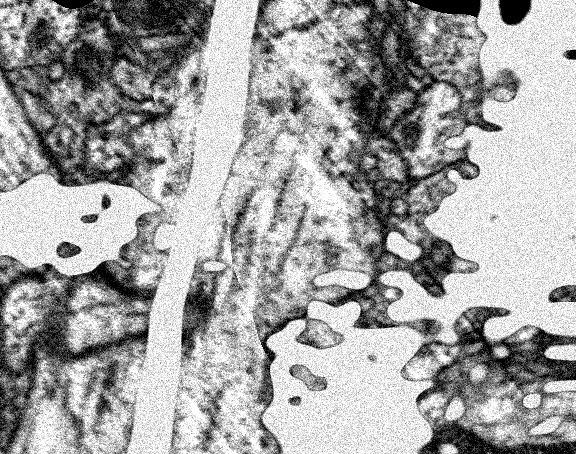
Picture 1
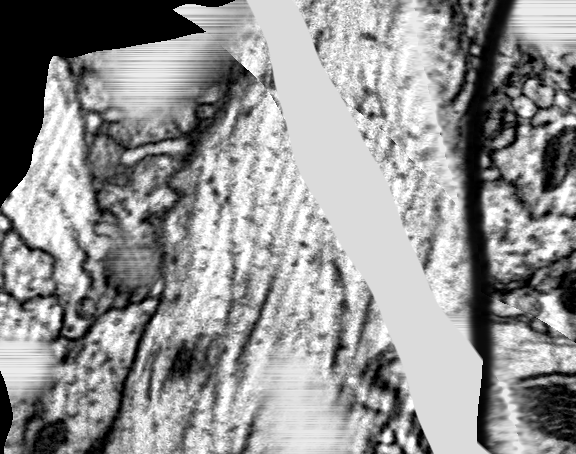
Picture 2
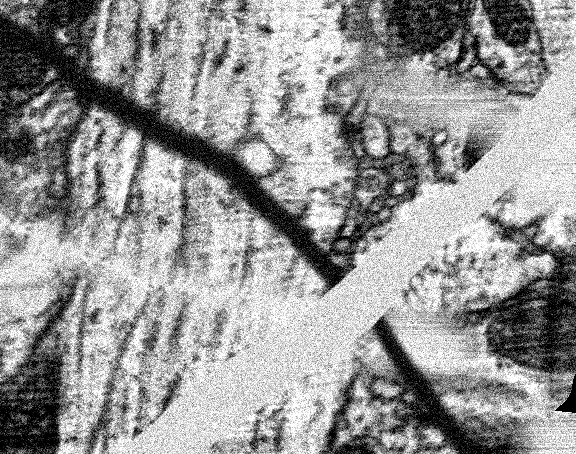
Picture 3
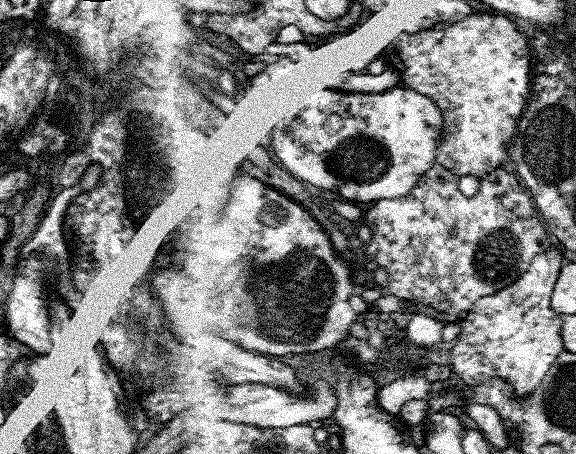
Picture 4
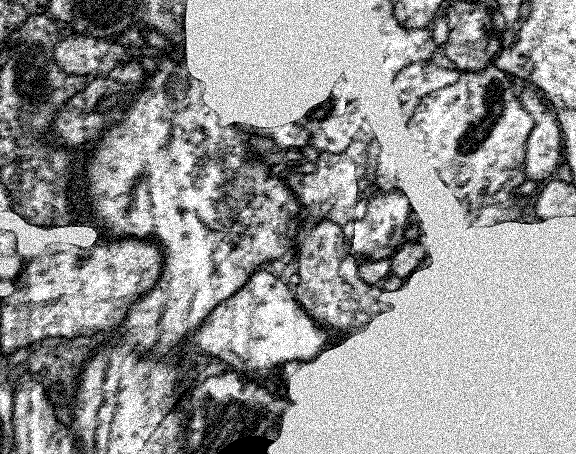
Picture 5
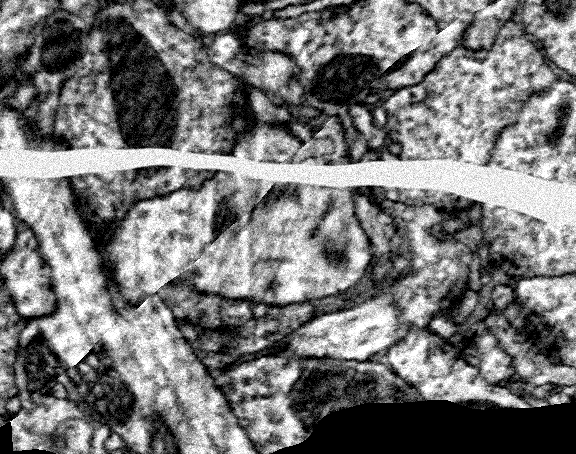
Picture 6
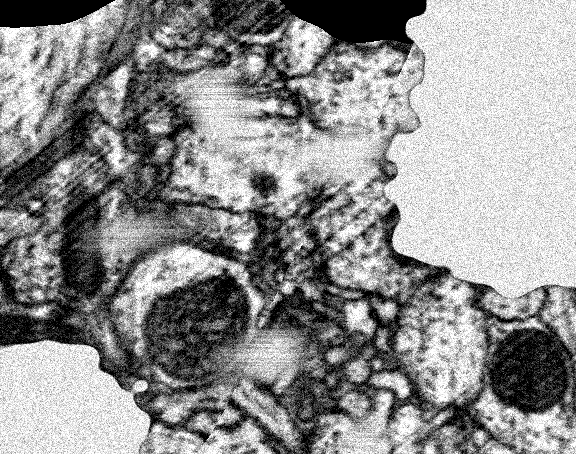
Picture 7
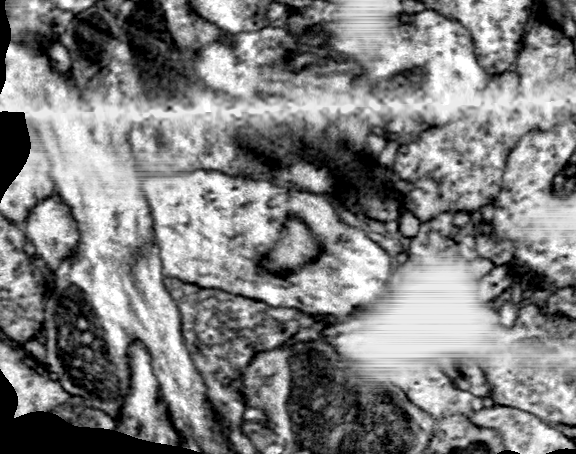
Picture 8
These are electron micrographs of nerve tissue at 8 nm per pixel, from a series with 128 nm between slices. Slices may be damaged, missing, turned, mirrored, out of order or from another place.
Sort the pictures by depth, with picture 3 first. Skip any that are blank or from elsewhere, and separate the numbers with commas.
3, 2, 1, 5, 8, 6, 4, 7

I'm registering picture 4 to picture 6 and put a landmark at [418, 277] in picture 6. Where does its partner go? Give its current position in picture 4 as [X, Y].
[383, 358]

